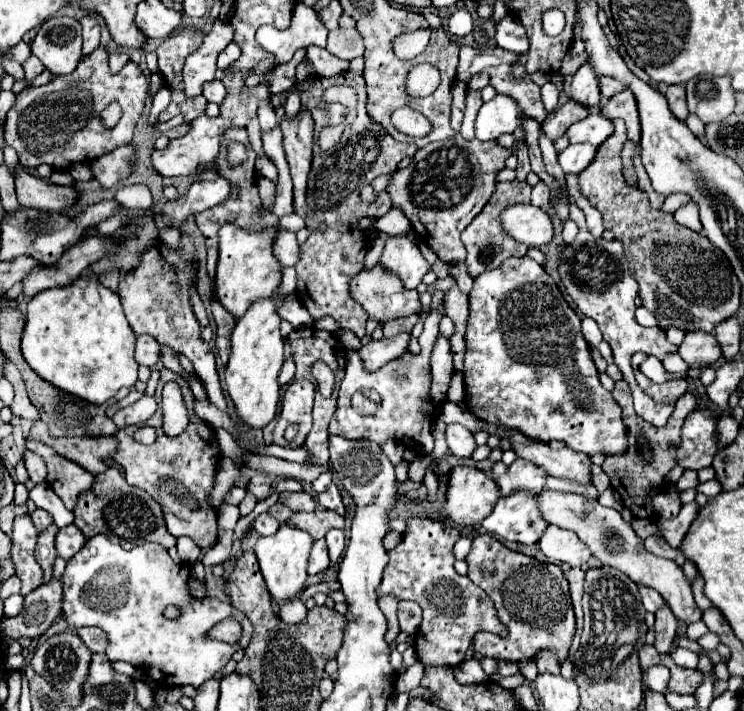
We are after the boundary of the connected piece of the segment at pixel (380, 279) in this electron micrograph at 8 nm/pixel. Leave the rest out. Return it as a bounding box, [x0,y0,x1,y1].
[350,265,422,323]

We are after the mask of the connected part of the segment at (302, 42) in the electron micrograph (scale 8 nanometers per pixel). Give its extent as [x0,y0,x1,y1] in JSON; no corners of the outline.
[254,3,328,75]

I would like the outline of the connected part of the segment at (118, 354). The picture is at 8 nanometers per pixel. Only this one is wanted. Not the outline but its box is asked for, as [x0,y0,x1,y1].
[22,281,138,405]

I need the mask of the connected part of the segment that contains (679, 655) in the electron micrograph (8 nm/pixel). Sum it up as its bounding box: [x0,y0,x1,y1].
[670,647,698,669]

